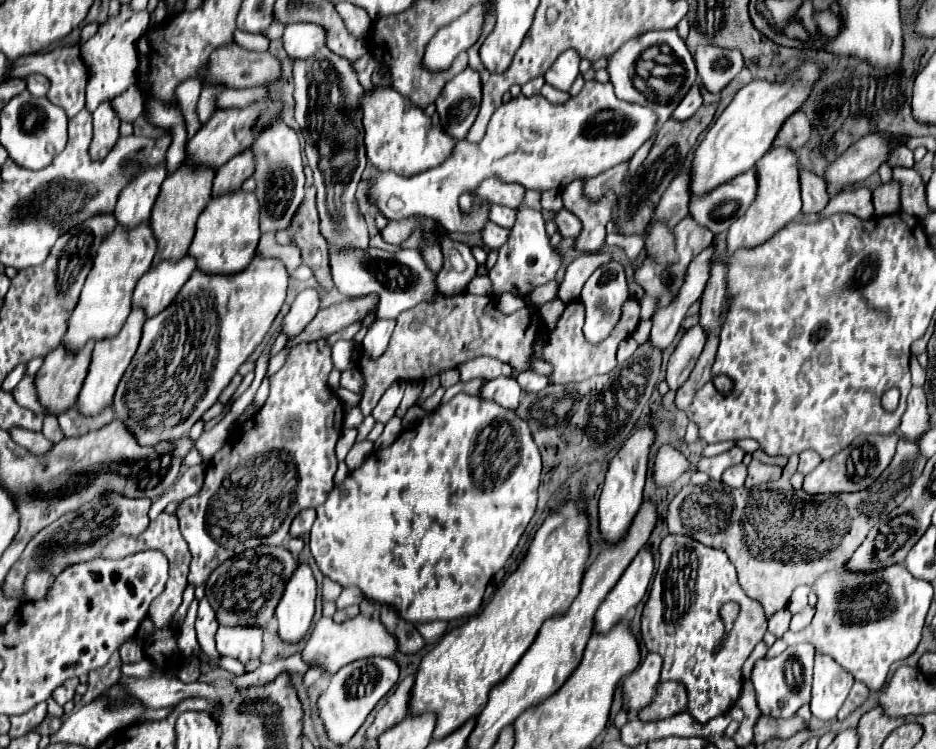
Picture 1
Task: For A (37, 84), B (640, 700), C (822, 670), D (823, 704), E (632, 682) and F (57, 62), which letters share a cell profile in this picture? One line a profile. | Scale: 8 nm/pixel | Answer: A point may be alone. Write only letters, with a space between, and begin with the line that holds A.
A
B E
C D
F

